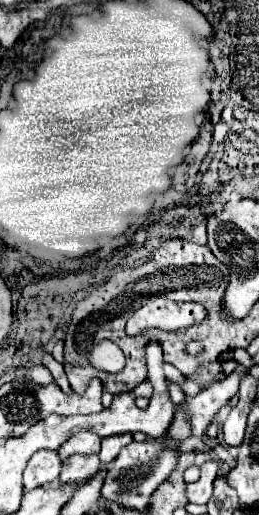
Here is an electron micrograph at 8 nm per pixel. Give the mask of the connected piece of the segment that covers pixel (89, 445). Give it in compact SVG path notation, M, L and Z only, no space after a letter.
M79 432L77 438L67 440L61 448L59 448L59 456L61 460L69 458L71 454L99 454L101 448L101 438L93 432Z

